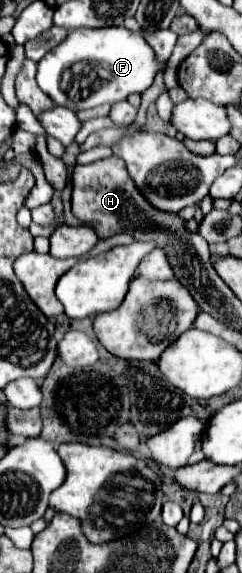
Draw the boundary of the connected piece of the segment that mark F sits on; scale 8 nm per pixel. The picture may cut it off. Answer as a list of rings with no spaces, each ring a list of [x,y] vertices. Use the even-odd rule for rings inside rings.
[[[110,26],[100,30],[72,30],[64,42],[60,42],[56,48],[52,48],[40,62],[38,62],[38,86],[54,100],[58,106],[68,106],[70,110],[82,110],[82,108],[94,108],[100,104],[116,104],[120,100],[126,100],[134,92],[144,92],[150,88],[156,70],[164,70],[154,58],[154,50],[148,46],[142,34],[132,32],[124,26]],[[74,64],[82,64],[84,68],[84,82],[88,88],[76,82],[64,82],[68,80],[68,70]]]

